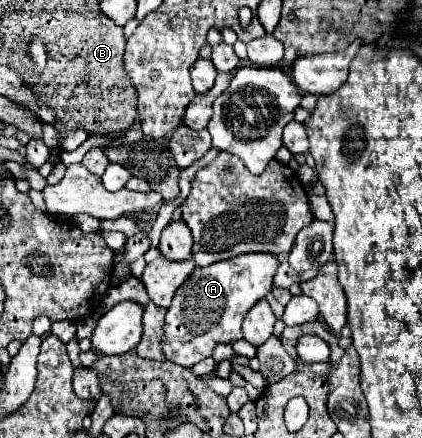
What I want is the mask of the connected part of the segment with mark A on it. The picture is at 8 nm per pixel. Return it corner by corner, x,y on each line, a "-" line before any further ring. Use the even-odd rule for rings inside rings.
245,254
215,262
207,268
197,266
183,286
177,288
165,314
161,336
165,360
191,368
203,358
209,358
217,344
233,344
235,340
241,340
241,322
253,304
271,292
277,268
279,258
271,254

